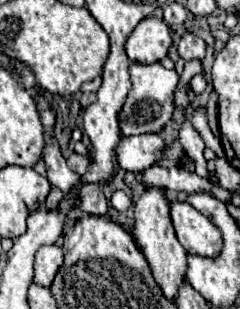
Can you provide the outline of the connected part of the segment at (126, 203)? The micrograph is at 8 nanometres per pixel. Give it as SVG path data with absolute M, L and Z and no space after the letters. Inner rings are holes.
M116 191L110 199L110 205L116 209L116 211L126 211L130 205L132 205L132 199L124 193L124 191Z

